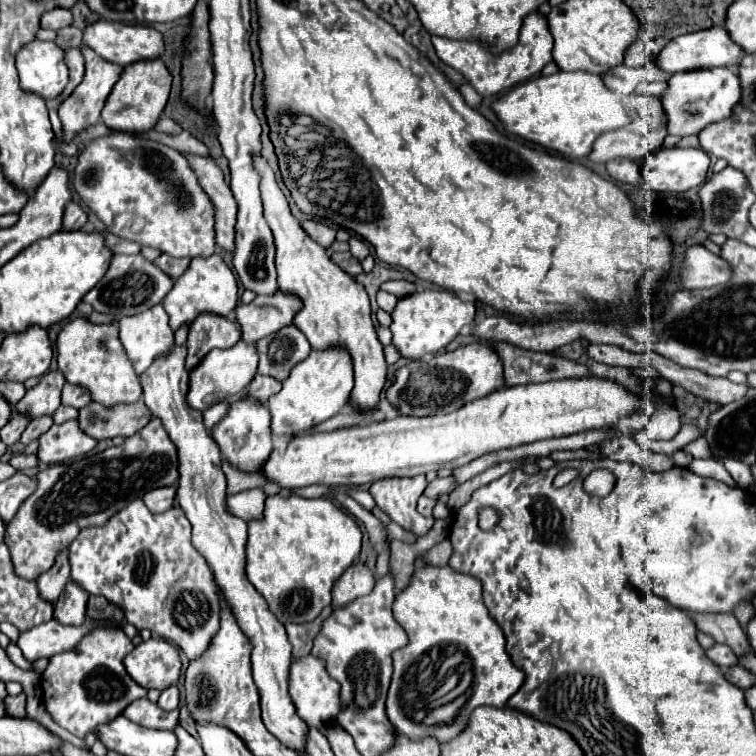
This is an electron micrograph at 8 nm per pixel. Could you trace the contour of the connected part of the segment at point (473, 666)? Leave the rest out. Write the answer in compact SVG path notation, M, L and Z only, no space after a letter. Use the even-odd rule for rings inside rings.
M428 565L426 569L416 569L410 585L396 597L392 611L394 611L394 619L402 625L402 629L408 635L408 645L404 649L396 651L392 657L394 673L392 673L390 689L386 695L386 715L392 721L392 725L398 729L398 733L404 733L408 739L422 741L426 737L432 737L438 743L452 741L466 729L466 721L476 707L482 707L482 705L504 707L506 701L522 687L524 673L506 655L504 633L488 613L488 609L482 601L482 583L476 577L458 573L452 567ZM450 671L458 671L460 675L472 675L472 683L470 683L468 691L464 691L468 699L466 699L464 707L456 713L456 717L450 725L428 727L422 721L432 709L440 707L440 703L444 705L444 699L438 699L438 697L442 693L442 687L444 687Z

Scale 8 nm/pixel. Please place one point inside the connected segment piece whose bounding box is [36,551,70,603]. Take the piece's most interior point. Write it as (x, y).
(50, 584)

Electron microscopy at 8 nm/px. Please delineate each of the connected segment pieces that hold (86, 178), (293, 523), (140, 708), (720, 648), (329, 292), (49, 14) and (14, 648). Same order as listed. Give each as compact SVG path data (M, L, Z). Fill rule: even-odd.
M114 133L90 141L74 169L74 189L102 219L110 233L160 249L172 257L210 257L214 245L214 207L198 189L186 159L172 147Z
M274 495L266 499L262 521L248 523L248 541L246 541L246 575L256 591L266 599L270 611L282 623L306 623L314 621L320 611L330 605L330 591L346 567L354 563L360 553L362 533L356 521L336 507L330 499L306 499L298 495L282 497Z
M148 699L132 701L120 715L148 729L174 729L178 725L178 711L162 713L162 709L158 709L158 705L150 703Z
M716 643L714 647L710 647L708 651L708 657L718 665L718 667L730 667L730 665L734 665L734 663L738 663L738 657L734 655L734 651L728 647L728 645L720 645L720 643Z
M254 155L254 167L262 177L260 195L264 205L264 219L272 229L276 245L278 289L280 293L300 297L302 301L302 309L294 315L292 323L308 337L312 349L344 345L350 351L354 361L354 389L350 399L358 405L358 409L370 411L380 401L380 391L386 383L386 361L384 347L380 345L370 319L368 293L306 235L306 231L300 227L300 221L290 213L288 201L276 185L274 173L262 155Z
M52 9L52 11L46 11L42 17L40 17L40 27L42 29L62 29L66 25L72 23L72 13L68 9Z
M10 643L6 648L6 654L8 658L14 663L17 667L23 670L31 670L32 662L24 658L22 652L16 644Z

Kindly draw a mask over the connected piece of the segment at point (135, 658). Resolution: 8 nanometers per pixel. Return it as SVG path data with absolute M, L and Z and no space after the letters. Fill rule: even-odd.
M150 637L134 647L122 661L126 673L144 689L166 689L180 677L180 655L166 639Z

